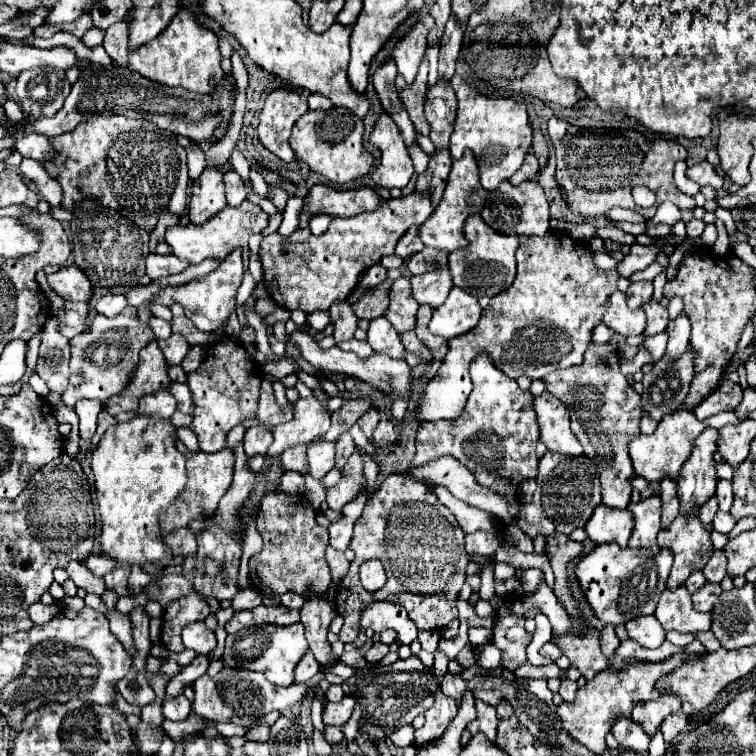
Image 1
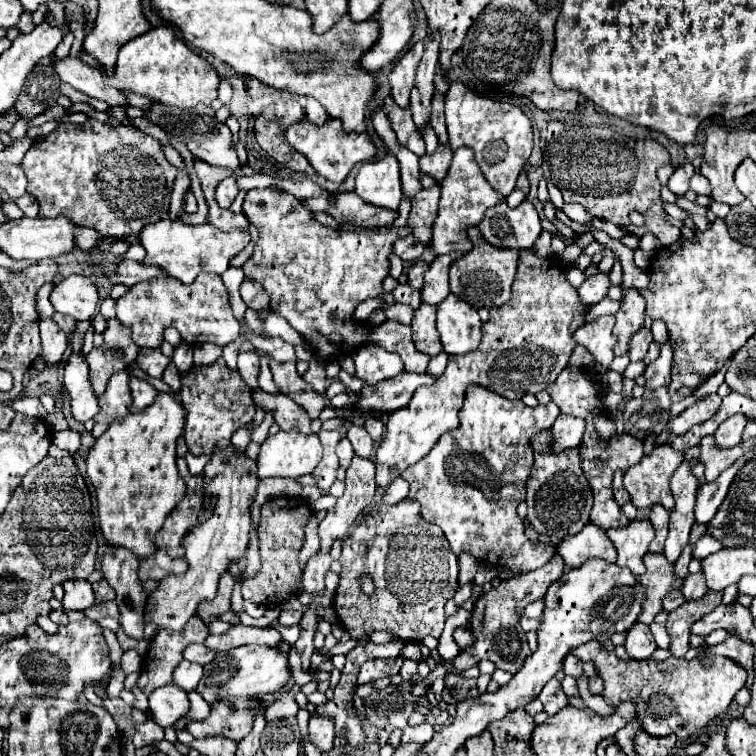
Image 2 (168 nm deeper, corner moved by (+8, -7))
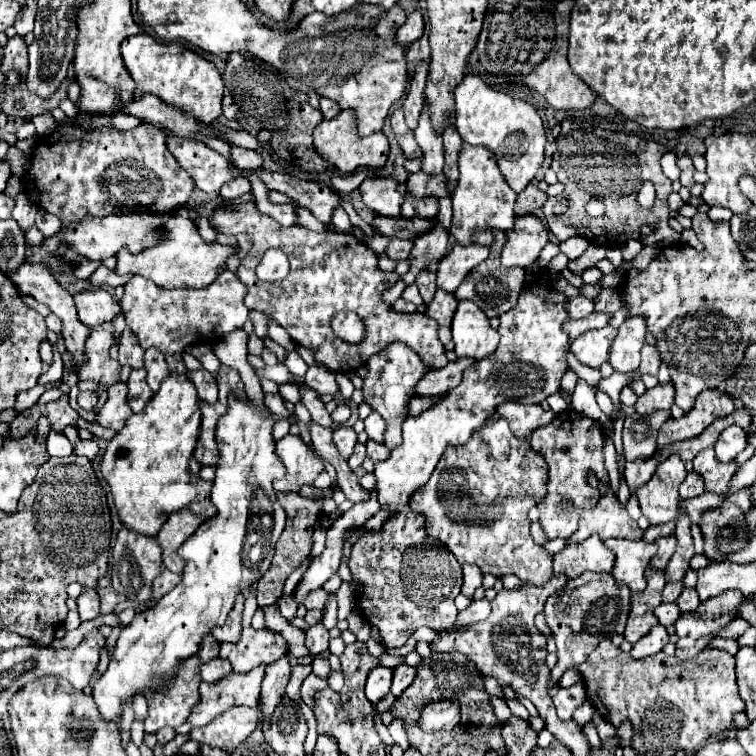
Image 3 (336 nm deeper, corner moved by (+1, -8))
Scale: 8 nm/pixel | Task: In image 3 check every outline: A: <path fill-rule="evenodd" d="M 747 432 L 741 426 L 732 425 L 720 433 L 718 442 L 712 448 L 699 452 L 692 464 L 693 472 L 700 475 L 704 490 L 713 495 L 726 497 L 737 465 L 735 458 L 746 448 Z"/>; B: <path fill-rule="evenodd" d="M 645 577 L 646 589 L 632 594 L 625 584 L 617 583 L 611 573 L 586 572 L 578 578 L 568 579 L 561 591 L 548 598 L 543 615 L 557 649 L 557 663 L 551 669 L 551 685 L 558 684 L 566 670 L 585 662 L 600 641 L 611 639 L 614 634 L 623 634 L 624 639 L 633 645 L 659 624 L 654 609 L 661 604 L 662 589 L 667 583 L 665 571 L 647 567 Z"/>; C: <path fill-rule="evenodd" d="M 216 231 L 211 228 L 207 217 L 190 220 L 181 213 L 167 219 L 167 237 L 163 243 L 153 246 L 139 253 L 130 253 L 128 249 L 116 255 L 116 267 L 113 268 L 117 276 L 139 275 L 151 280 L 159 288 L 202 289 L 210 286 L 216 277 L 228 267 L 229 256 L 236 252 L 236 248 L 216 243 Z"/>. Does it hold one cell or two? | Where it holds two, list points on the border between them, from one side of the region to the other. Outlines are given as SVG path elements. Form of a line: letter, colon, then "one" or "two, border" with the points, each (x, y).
A: two, border (713, 448), (714, 456), (719, 461), (734, 460)
B: two, border (632, 594), (628, 614), (623, 633)
C: two, border (195, 221), (199, 235), (207, 243), (215, 243)

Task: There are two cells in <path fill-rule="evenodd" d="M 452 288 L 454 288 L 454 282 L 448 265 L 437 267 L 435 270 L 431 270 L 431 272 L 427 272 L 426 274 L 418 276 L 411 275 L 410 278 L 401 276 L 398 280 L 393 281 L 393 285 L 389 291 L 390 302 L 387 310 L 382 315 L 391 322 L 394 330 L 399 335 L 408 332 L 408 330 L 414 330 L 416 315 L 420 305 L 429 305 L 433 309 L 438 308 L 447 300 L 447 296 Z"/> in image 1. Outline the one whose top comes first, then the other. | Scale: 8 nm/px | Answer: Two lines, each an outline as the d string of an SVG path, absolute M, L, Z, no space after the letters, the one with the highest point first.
M448 265L435 268L422 275L410 276L413 298L419 305L429 305L438 308L447 300L451 289L454 288Z
M401 276L393 281L389 291L390 302L383 317L387 318L394 330L400 334L414 330L419 303L413 298L410 278Z

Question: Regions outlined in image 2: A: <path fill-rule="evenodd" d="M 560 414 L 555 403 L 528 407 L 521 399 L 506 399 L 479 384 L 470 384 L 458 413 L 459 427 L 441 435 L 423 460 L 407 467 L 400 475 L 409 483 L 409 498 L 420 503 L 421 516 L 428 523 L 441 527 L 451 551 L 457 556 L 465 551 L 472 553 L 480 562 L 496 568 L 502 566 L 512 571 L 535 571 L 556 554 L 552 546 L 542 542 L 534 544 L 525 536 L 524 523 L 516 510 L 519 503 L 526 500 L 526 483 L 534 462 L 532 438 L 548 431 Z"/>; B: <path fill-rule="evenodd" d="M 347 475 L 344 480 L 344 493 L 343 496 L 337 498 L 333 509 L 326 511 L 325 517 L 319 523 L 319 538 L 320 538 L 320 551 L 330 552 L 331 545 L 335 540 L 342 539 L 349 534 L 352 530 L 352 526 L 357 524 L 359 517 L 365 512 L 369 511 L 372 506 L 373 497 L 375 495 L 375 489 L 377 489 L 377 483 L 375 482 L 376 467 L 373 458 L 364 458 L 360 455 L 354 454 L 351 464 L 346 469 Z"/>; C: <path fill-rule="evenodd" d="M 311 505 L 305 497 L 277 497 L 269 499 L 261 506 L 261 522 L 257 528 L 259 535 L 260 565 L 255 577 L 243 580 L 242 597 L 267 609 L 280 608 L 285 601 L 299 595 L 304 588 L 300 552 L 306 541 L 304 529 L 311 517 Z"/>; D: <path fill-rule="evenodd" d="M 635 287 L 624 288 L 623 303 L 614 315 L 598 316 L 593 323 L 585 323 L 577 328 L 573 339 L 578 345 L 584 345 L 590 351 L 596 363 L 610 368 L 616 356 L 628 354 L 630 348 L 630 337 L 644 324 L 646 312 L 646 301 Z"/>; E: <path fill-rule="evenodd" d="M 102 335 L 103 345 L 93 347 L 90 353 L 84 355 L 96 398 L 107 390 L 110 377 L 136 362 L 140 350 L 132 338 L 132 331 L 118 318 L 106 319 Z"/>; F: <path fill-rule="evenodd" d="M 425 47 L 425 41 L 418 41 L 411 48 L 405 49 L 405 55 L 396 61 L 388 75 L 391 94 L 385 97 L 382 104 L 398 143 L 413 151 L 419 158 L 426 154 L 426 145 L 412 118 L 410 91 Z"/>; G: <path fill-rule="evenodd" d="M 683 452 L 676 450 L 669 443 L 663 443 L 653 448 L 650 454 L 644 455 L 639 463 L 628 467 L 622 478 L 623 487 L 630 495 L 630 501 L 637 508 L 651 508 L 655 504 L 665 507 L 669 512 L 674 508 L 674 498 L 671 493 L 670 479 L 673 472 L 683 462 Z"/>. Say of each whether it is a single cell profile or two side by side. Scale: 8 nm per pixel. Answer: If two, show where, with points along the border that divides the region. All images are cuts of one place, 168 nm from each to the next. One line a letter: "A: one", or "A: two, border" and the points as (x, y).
A: one
B: one
C: one
D: two, border (614, 315), (615, 322), (612, 332), (615, 336), (615, 343), (612, 351), (615, 356)
E: one
F: two, border (391, 93), (392, 98), (402, 107), (409, 106)
G: one

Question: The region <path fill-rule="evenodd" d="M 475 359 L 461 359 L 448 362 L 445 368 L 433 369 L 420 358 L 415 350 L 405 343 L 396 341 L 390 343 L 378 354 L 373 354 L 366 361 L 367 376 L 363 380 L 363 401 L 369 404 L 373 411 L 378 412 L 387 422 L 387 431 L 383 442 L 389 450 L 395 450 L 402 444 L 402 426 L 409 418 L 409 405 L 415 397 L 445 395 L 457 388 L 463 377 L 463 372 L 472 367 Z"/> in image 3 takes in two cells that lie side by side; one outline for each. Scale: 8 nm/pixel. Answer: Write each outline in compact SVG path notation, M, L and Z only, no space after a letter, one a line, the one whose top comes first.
M396 341L390 343L378 354L373 354L366 361L367 376L363 380L363 401L369 404L373 411L378 412L387 422L387 431L383 442L389 450L395 450L402 444L402 426L409 418L409 405L415 399L415 388L428 372L433 370L420 358L415 350L411 350L405 343Z
M458 358L454 362L449 361L445 368L431 370L422 377L422 380L418 381L415 395L422 397L447 394L450 390L459 386L463 372L475 363L477 363L475 359Z

